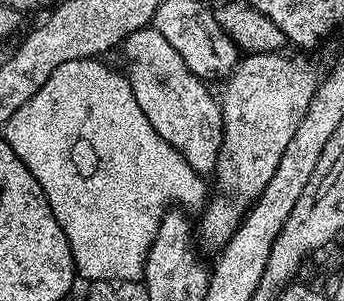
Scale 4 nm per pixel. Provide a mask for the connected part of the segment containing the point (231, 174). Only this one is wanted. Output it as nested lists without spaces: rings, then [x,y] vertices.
[[[249,53],[237,60],[231,77],[223,82],[224,94],[219,94],[224,120],[224,147],[218,162],[220,193],[209,200],[199,214],[198,237],[213,251],[223,249],[246,216],[246,210],[270,183],[286,143],[294,139],[302,115],[314,99],[318,76],[307,56],[284,57],[278,53]]]

